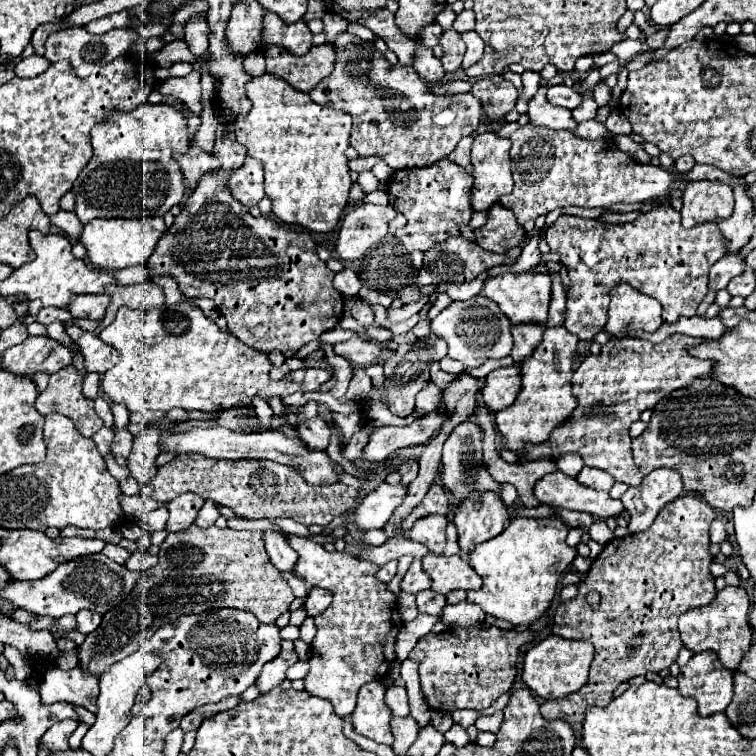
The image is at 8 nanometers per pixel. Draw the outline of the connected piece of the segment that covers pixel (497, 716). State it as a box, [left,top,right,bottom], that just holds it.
[476,711,504,733]

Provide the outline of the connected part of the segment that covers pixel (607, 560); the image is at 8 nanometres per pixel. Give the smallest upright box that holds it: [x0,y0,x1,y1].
[540,495,718,725]

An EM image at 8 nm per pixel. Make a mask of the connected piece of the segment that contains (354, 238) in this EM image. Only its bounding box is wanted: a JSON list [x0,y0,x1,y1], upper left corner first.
[336,205,396,261]

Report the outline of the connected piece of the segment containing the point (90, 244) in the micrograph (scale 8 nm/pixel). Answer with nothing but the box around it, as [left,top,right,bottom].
[80,217,166,271]

